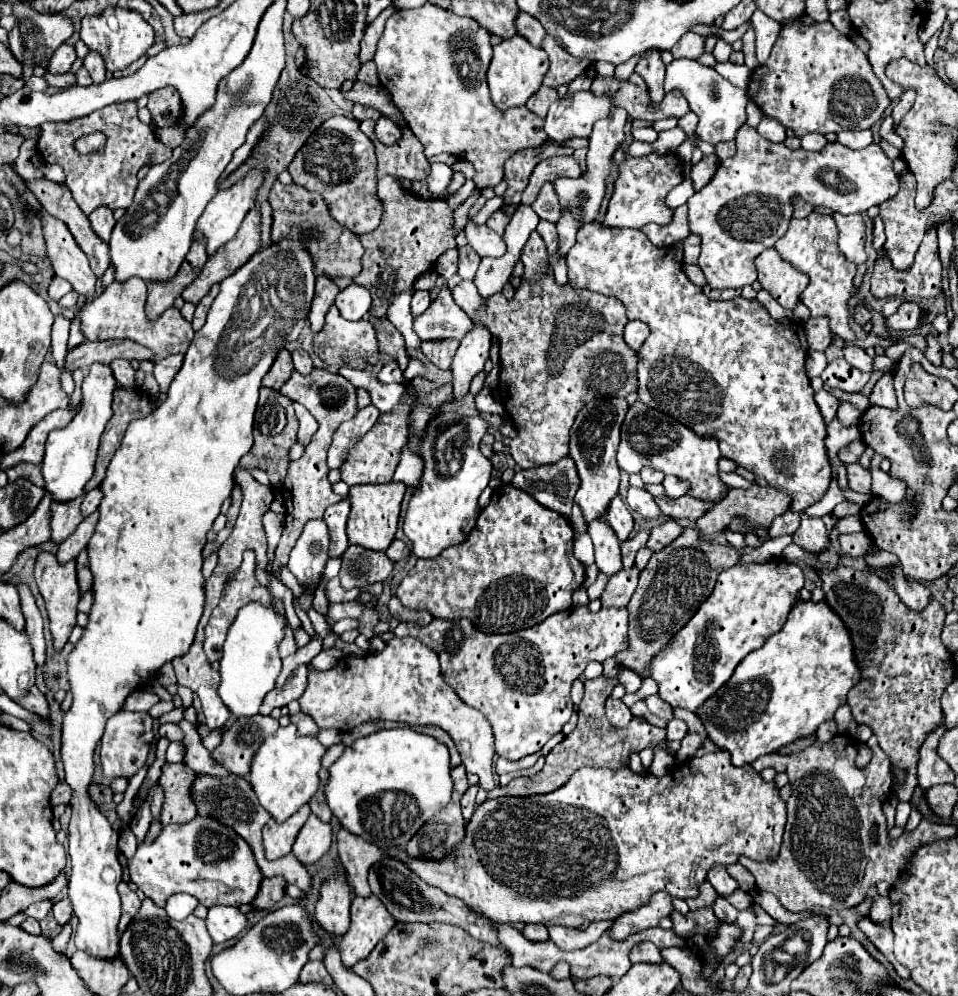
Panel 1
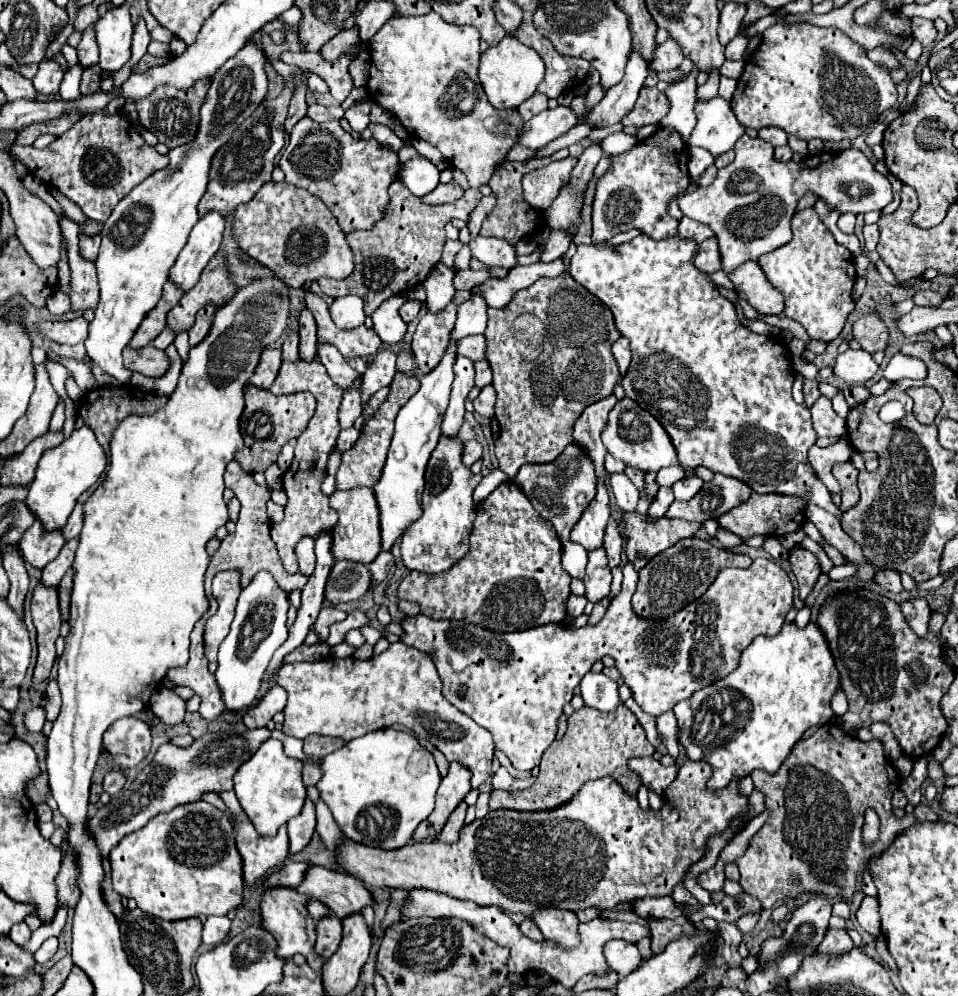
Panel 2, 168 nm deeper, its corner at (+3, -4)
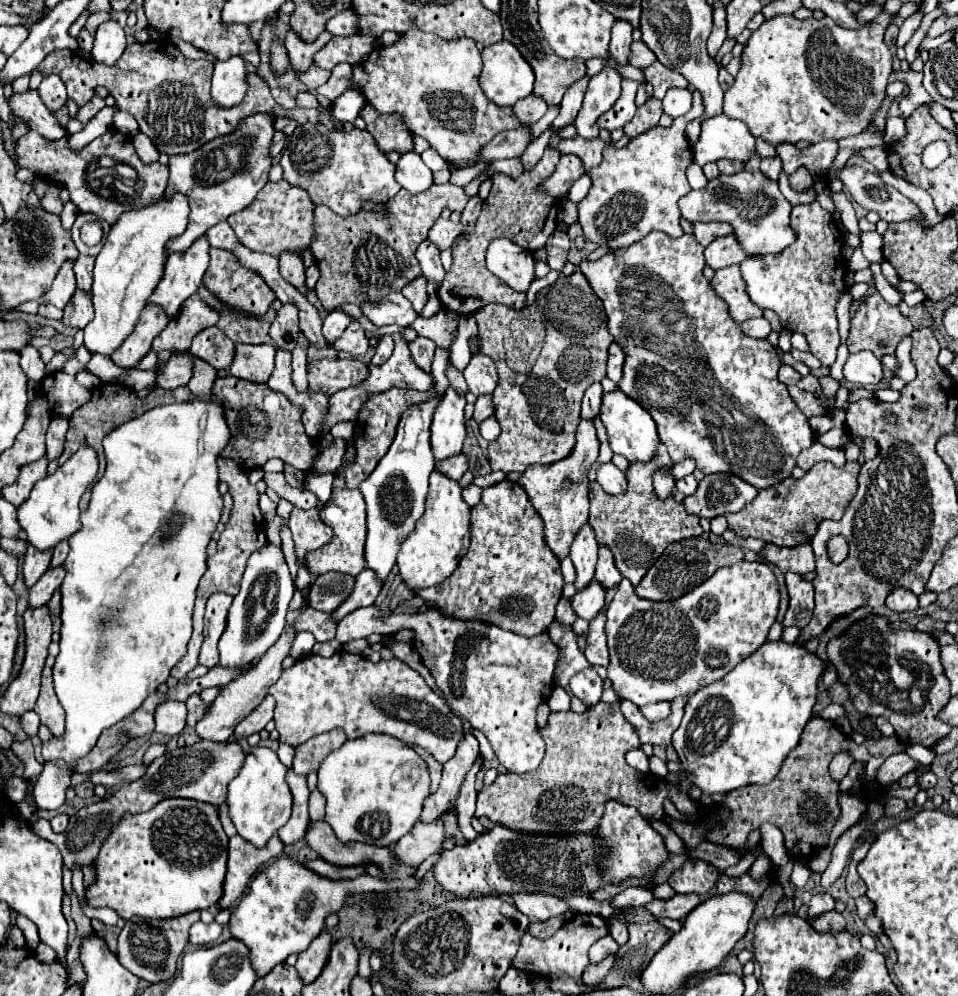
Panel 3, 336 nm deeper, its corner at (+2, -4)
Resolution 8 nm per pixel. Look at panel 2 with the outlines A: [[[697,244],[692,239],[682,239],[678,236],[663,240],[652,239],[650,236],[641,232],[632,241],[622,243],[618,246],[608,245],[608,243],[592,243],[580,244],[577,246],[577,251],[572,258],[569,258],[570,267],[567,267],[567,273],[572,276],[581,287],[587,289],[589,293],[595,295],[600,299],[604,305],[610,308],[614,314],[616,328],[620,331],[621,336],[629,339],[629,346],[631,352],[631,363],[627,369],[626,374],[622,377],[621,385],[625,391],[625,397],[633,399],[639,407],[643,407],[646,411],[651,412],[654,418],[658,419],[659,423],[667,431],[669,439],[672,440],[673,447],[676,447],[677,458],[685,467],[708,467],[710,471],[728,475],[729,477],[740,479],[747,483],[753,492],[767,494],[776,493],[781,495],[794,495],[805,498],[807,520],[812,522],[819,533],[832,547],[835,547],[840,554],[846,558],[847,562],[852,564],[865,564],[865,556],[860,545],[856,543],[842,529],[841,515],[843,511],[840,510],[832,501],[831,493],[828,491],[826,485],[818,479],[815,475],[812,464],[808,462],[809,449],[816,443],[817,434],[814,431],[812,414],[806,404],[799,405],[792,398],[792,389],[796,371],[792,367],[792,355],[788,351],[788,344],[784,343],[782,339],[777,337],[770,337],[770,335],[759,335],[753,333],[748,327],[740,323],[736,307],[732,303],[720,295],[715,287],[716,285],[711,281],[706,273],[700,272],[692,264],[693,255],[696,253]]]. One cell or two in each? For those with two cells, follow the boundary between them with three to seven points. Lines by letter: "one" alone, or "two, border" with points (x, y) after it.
A: one

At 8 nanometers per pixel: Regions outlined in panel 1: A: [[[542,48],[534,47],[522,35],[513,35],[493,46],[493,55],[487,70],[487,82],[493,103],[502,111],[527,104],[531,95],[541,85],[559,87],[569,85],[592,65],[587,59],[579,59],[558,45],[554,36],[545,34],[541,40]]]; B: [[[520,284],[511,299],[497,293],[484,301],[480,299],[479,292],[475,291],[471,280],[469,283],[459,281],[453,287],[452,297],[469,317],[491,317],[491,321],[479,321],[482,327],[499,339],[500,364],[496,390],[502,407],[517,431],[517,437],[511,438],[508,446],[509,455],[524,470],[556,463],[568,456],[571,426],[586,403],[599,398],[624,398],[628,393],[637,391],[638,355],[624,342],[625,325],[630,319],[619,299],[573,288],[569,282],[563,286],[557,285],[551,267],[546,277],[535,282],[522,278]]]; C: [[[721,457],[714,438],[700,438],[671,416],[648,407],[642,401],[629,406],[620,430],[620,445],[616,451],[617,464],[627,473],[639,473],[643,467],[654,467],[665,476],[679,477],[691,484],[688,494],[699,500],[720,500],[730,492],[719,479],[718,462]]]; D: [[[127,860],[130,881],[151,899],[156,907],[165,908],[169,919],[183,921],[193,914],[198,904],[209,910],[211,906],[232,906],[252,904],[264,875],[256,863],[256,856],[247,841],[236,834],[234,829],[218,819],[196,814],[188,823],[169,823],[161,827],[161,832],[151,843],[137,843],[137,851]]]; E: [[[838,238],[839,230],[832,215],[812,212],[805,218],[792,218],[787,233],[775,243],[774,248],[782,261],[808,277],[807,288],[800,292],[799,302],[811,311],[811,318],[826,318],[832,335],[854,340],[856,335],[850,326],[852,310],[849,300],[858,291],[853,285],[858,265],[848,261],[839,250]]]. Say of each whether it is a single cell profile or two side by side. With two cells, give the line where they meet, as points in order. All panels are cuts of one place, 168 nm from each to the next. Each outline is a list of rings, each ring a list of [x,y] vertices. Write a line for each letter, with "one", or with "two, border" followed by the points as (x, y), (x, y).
A: two, border (542, 47), (549, 60), (548, 68), (541, 81), (542, 84)
B: one
C: one
D: two, border (200, 903), (191, 894), (176, 892), (166, 901), (164, 907)
E: one

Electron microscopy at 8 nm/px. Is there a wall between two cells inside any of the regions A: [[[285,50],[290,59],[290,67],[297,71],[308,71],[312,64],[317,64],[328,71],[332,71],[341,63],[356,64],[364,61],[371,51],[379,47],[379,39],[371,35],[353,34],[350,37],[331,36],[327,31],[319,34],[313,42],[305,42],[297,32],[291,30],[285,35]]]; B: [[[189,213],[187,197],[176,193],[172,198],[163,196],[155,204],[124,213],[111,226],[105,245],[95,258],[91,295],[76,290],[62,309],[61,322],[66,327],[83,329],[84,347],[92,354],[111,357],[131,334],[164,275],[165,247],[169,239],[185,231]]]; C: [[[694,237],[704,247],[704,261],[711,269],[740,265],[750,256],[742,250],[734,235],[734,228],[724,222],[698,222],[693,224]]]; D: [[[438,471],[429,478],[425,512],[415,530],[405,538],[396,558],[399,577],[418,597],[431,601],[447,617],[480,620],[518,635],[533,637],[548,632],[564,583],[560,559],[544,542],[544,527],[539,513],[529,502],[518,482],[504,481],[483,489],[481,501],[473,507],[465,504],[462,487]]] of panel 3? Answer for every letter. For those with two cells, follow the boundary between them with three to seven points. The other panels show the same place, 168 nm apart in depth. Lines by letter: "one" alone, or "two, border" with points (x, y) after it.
A: two, border (332, 36), (313, 56), (314, 63)
B: two, border (91, 295), (93, 317), (82, 328)
C: two, border (733, 234), (718, 236), (704, 247)
D: two, border (471, 507), (469, 509), (469, 546), (466, 553), (444, 581), (420, 589), (415, 594)

